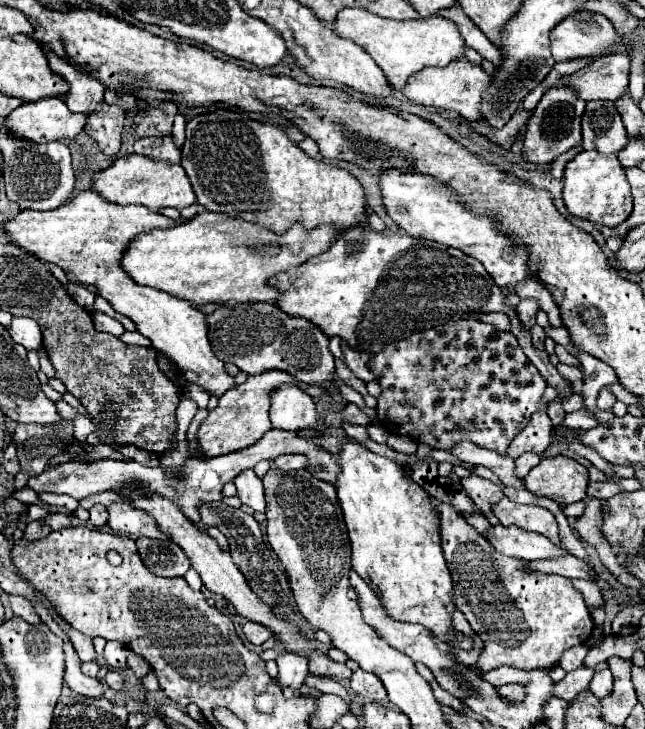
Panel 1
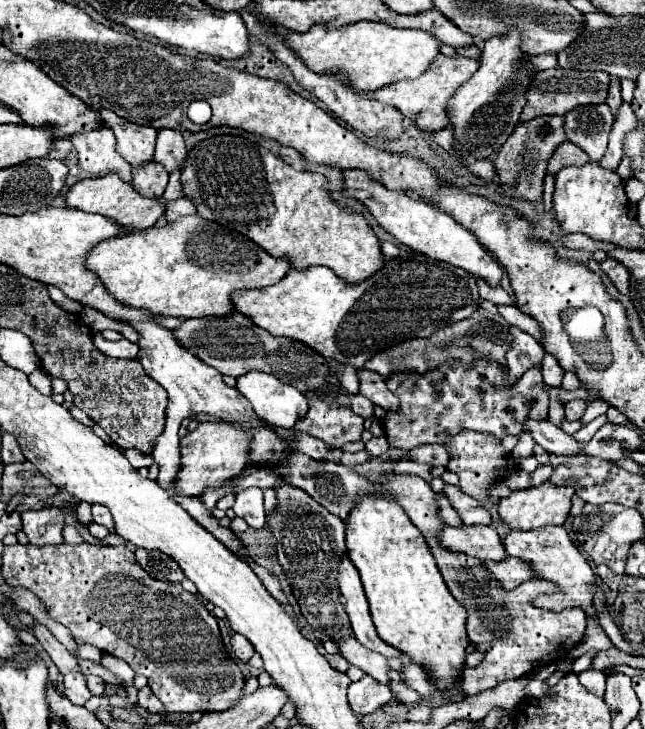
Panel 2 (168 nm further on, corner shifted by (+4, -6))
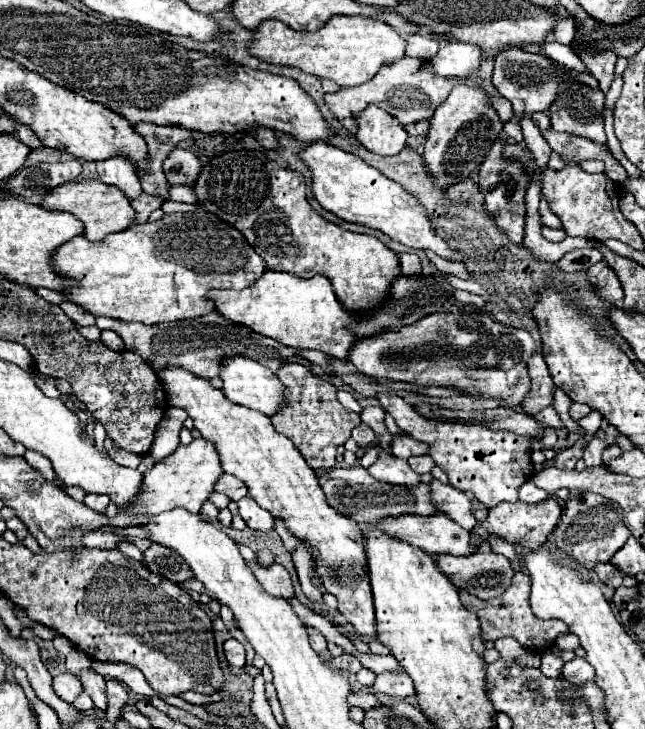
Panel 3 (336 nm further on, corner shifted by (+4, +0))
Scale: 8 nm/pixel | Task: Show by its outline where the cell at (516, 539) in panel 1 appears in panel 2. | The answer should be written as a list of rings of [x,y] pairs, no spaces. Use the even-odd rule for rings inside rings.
[[[446,526],[440,542],[444,548],[464,552],[480,560],[504,560],[508,558],[498,532],[492,526]]]

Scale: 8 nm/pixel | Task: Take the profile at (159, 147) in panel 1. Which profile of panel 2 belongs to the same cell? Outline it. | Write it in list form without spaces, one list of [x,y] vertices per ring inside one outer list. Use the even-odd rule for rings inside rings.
[[[150,160],[144,166],[132,166],[132,186],[140,190],[140,194],[150,198],[160,198],[168,184],[168,172],[158,162]]]

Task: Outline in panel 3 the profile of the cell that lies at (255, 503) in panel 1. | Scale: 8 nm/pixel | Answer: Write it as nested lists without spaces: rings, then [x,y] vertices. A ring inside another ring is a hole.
[[[250,496],[242,498],[238,502],[238,508],[240,508],[240,516],[244,518],[246,526],[252,528],[252,530],[260,530],[260,532],[270,532],[274,530],[274,516],[260,508],[258,504],[254,504],[254,500]]]

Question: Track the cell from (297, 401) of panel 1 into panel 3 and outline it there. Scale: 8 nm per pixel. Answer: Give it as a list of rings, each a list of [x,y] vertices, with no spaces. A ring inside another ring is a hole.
[[[240,354],[224,356],[224,360],[220,362],[220,374],[218,376],[222,378],[222,392],[230,402],[242,404],[242,406],[252,408],[252,410],[260,410],[266,416],[272,416],[274,412],[278,412],[280,408],[286,406],[282,382],[276,378],[276,374],[272,374],[268,368],[264,368],[262,364],[258,364],[250,358],[244,358]]]

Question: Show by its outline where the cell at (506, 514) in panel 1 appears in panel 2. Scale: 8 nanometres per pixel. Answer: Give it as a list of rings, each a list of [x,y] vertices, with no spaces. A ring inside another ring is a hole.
[[[540,526],[536,530],[512,530],[504,538],[504,546],[508,556],[516,556],[520,560],[532,562],[536,568],[536,576],[542,580],[550,580],[560,586],[560,594],[554,596],[538,596],[532,604],[548,610],[562,610],[568,606],[580,606],[586,614],[596,614],[592,608],[592,594],[588,590],[588,584],[594,582],[594,572],[586,558],[580,554],[580,550],[572,544],[568,532],[562,526]]]

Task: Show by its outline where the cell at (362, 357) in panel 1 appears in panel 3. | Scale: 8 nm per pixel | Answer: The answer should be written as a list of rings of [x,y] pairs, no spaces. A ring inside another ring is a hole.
[[[378,396],[382,408],[396,420],[398,428],[410,434],[412,438],[430,446],[428,456],[440,466],[448,482],[462,490],[470,492],[476,500],[480,500],[486,508],[492,508],[500,502],[518,502],[520,486],[530,480],[534,474],[534,466],[530,460],[534,436],[518,436],[510,432],[492,432],[482,426],[468,424],[450,424],[450,422],[434,422],[420,416],[406,400],[400,396]]]

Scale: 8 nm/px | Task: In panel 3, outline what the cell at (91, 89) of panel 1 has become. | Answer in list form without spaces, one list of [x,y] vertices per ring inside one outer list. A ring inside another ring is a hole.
[[[116,156],[110,160],[98,162],[96,168],[98,168],[98,180],[120,188],[124,192],[124,196],[128,196],[128,200],[134,200],[136,196],[142,194],[140,180],[134,172],[134,166],[126,158]]]

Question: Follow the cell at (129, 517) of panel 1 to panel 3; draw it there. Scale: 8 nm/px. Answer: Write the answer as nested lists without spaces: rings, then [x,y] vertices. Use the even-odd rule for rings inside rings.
[[[86,494],[86,498],[84,498],[84,504],[86,504],[88,508],[100,512],[100,514],[106,512],[108,502],[110,502],[110,500],[108,500],[108,496],[104,496],[104,494]]]

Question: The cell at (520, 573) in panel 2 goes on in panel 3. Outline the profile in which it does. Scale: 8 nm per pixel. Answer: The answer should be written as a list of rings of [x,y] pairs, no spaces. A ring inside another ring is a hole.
[[[472,552],[468,556],[452,556],[452,554],[438,554],[434,558],[438,570],[452,580],[452,584],[472,596],[478,596],[480,600],[490,600],[506,592],[510,586],[510,580],[514,576],[514,570],[510,562],[502,554],[494,552]]]

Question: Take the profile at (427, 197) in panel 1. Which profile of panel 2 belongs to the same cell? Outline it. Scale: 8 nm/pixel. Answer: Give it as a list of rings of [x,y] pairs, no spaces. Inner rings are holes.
[[[344,170],[344,180],[346,180],[348,196],[354,196],[362,204],[366,204],[368,210],[378,220],[378,224],[386,232],[390,232],[400,244],[404,244],[420,254],[426,254],[430,258],[438,258],[452,266],[460,266],[468,272],[476,274],[478,278],[486,280],[488,286],[500,288],[500,280],[504,274],[502,268],[498,266],[498,262],[494,258],[490,258],[490,254],[476,240],[476,236],[470,230],[466,230],[464,226],[460,226],[452,216],[436,210],[432,204],[428,206],[428,202],[424,202],[416,196],[388,190],[384,184],[368,178],[368,174],[364,174],[364,170]]]

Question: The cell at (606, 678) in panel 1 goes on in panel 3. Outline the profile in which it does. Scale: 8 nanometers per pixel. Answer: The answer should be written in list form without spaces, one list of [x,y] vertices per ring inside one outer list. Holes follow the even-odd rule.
[[[574,658],[570,662],[564,662],[562,678],[572,684],[582,684],[586,680],[594,680],[594,668],[584,658]]]

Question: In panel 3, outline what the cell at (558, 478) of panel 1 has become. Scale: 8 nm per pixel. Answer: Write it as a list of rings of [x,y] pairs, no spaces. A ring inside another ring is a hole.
[[[548,498],[542,504],[524,504],[524,502],[500,502],[498,506],[488,510],[488,518],[486,522],[478,522],[472,530],[472,544],[480,546],[482,542],[486,542],[490,536],[498,536],[510,544],[528,544],[528,548],[536,548],[536,544],[544,544],[546,538],[550,536],[550,532],[556,528],[558,518],[562,514],[562,506],[554,500]]]

